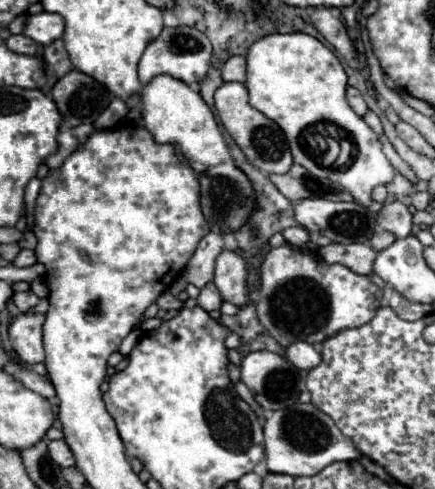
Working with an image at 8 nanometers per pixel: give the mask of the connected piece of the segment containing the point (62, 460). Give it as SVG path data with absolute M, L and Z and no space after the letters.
M49 440L47 446L49 446L49 456L51 456L59 466L63 466L63 468L75 466L75 456L73 456L73 452L71 452L71 448L67 446L65 440Z

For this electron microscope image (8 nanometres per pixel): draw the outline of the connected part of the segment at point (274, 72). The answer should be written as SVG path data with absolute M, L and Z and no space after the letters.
M301 32L293 34L271 34L259 38L247 54L247 82L249 104L263 112L267 118L279 124L285 132L289 150L293 154L293 162L309 170L317 178L327 178L347 190L355 202L361 206L371 206L371 192L379 184L389 184L395 178L395 168L389 158L383 154L383 146L379 136L365 124L361 116L357 116L345 100L347 74L339 62L339 58L323 46L317 38Z

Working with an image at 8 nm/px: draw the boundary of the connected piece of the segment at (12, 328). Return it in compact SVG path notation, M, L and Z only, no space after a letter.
M19 314L9 322L9 340L17 356L27 364L45 360L43 350L43 328L45 314Z

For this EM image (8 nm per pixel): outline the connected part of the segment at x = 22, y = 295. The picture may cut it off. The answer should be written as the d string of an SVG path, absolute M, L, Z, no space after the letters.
M29 290L29 292L15 292L13 300L15 300L15 304L17 304L17 308L19 308L21 312L31 310L31 308L39 302L39 298L37 298L31 290Z

